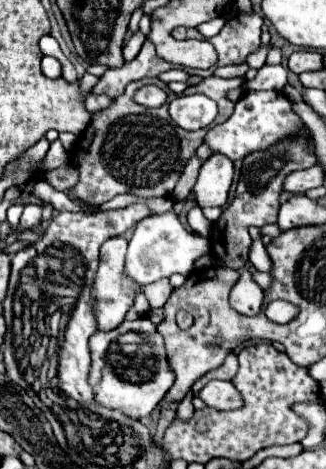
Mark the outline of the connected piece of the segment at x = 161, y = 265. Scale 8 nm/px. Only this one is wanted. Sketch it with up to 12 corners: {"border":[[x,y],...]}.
{"border":[[170,209],[136,223],[126,277],[146,287],[190,275],[210,239]]}

